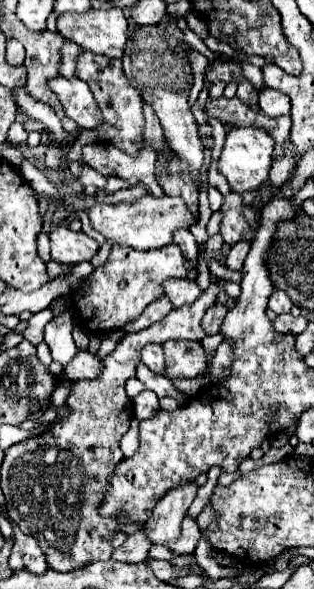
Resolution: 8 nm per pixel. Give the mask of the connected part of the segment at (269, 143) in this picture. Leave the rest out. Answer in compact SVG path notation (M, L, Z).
M236 127L226 135L226 143L218 161L218 171L226 177L230 189L236 193L258 189L268 179L272 167L272 151L274 141L272 137L268 137L266 131L256 127Z

